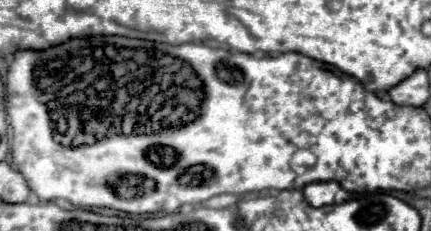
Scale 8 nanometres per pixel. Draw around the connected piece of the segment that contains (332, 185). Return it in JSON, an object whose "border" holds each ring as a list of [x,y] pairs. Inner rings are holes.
{"border":[[[324,181],[324,183],[310,183],[304,187],[304,197],[312,207],[324,207],[334,203],[334,195],[340,189],[336,181]]]}

